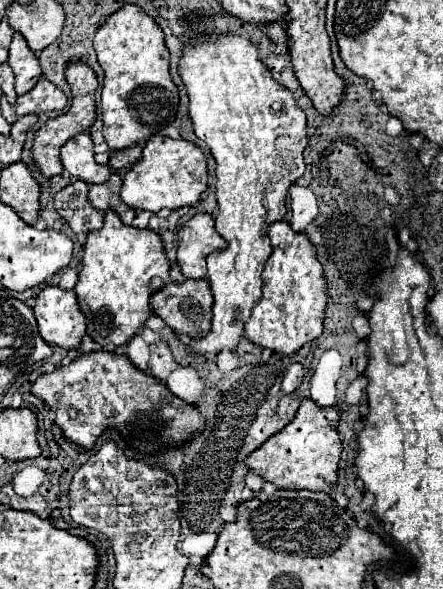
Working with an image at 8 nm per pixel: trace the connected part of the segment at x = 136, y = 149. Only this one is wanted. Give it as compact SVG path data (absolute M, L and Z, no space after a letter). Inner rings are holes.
M133 145L131 149L125 149L125 151L107 149L105 153L97 153L95 159L101 165L109 165L111 169L131 169L135 161L141 159L141 153L143 153L143 145Z

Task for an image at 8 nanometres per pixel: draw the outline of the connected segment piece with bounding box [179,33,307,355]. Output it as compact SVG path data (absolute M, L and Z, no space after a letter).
M227 33L221 37L209 37L203 43L191 39L189 45L183 47L179 75L189 93L189 115L193 121L195 135L207 143L211 155L217 161L215 193L219 213L215 217L215 227L217 233L229 243L227 249L215 251L207 257L207 279L215 295L213 323L209 335L203 339L193 339L191 347L195 355L205 355L237 347L239 339L243 337L243 325L261 297L261 273L265 269L265 261L273 251L267 229L271 223L283 219L287 211L285 201L289 187L305 173L303 149L307 147L307 117L295 101L293 93L289 89L283 89L283 85L275 81L267 67L261 63L257 47L249 37L237 37Z

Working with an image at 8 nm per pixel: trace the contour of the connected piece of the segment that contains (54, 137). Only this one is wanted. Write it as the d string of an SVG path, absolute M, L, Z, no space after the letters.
M75 61L75 63L67 65L67 69L65 69L65 81L69 83L71 93L73 93L69 111L67 111L65 115L61 115L61 117L49 119L49 121L35 133L35 141L33 141L33 159L35 159L35 165L37 165L37 167L41 169L41 173L43 173L45 177L49 177L49 179L63 173L63 165L61 165L61 159L59 159L61 147L63 147L71 137L75 137L77 133L87 131L87 129L95 123L95 91L97 91L97 77L95 77L95 71L93 71L87 63Z

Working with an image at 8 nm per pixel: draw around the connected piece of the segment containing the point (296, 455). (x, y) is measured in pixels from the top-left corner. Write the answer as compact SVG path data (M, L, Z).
M305 399L299 405L295 421L291 421L283 433L277 433L277 437L265 441L255 453L247 457L245 463L265 481L275 483L279 489L311 489L331 493L331 489L337 485L337 465L343 451L337 431L339 419L341 411L335 407L317 407L311 399Z

